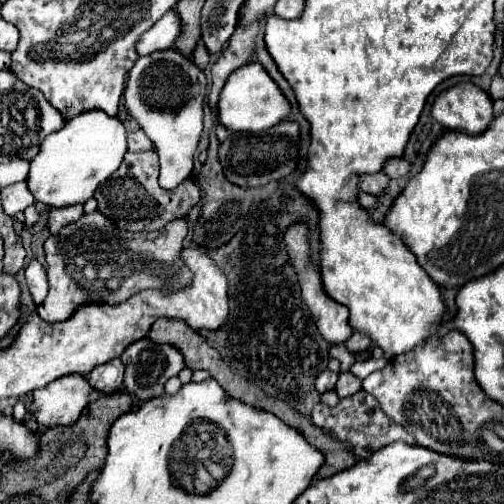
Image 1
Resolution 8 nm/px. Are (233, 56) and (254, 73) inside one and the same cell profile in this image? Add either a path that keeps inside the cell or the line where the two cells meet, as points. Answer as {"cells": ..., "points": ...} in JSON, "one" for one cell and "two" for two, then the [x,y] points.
{"cells":"two","points":[[216,117],[216,103],[218,102],[222,87],[226,84],[226,79],[236,69],[242,68],[242,65],[255,62]]}

